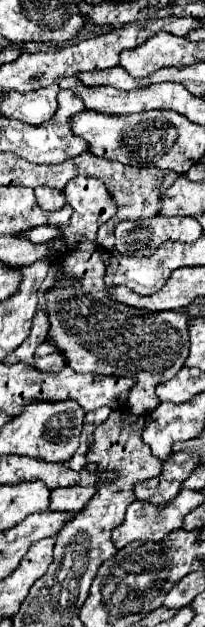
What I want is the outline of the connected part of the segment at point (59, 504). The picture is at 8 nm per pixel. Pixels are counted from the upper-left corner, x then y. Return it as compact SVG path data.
M69 486L69 488L55 488L51 492L51 510L71 510L71 516L75 518L85 504L93 498L95 488L81 488L81 486Z

